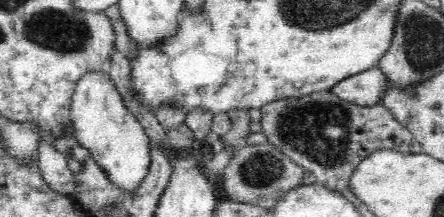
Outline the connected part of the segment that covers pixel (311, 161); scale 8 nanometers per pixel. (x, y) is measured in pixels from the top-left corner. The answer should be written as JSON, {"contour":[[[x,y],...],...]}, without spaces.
{"contour":[[[331,90],[315,91],[301,97],[277,98],[275,101],[260,107],[261,131],[273,147],[279,149],[286,157],[317,177],[317,183],[338,194],[351,195],[351,179],[355,168],[373,154],[382,149],[390,149],[398,153],[410,154],[409,147],[415,139],[411,130],[397,121],[395,113],[382,102],[372,106],[360,106],[345,101]]]}

